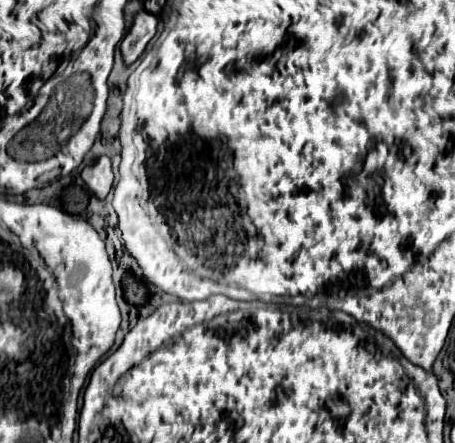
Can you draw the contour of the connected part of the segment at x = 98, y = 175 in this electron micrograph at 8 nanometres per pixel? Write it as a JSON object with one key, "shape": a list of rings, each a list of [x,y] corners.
{"shape":[[[107,155],[97,157],[91,165],[87,165],[81,171],[83,181],[87,183],[87,187],[99,197],[107,197],[107,193],[111,191],[111,183],[113,183],[113,171],[111,171],[111,159]]]}

